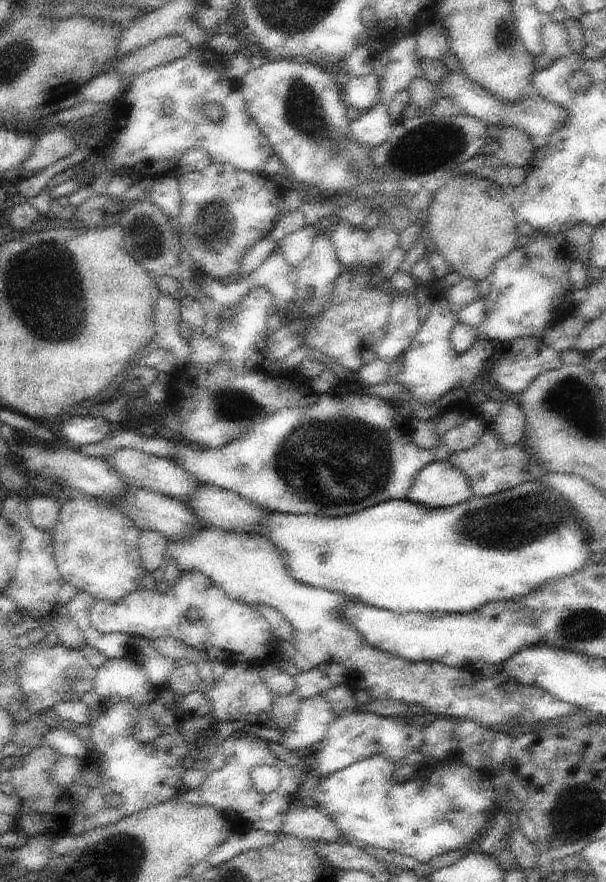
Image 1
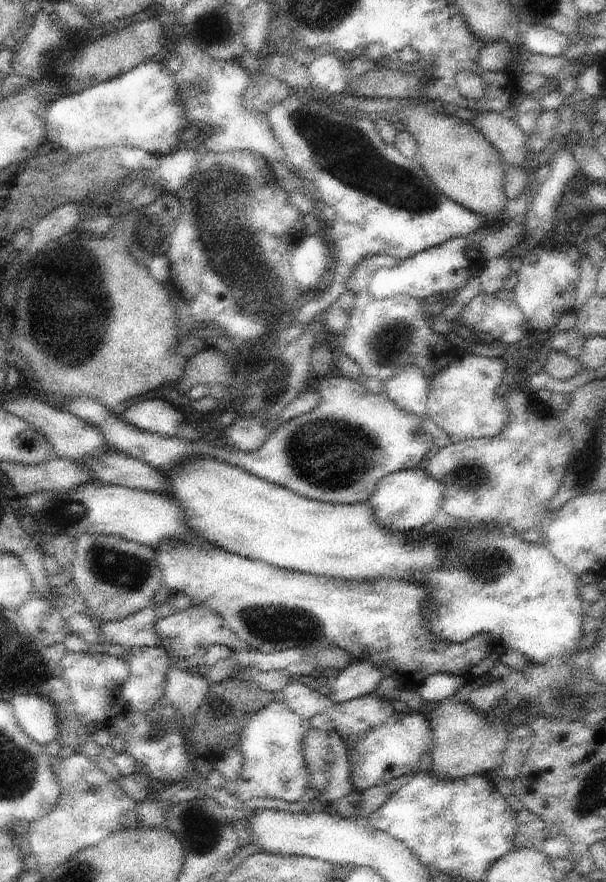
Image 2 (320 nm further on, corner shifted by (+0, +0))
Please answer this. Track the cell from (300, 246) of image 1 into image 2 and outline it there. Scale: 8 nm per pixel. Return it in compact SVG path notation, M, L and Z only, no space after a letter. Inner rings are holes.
M308 236L295 248L291 258L291 271L298 284L305 291L321 291L326 285L324 274L328 274L328 264L330 264L330 248L320 236Z

